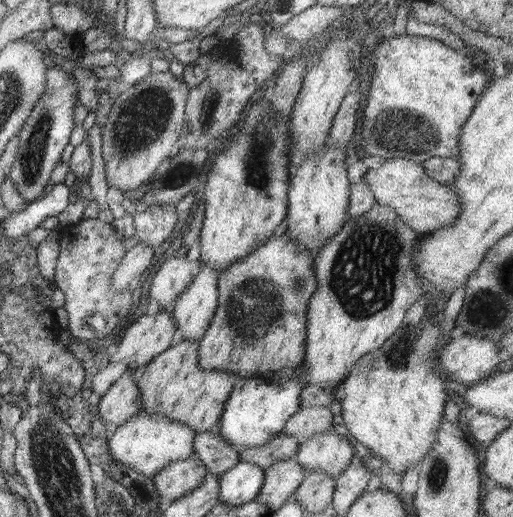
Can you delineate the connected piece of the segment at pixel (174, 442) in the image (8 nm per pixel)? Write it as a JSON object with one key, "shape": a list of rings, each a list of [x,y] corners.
{"shape":[[[141,410],[113,432],[109,439],[109,449],[111,449],[111,458],[115,458],[115,462],[131,466],[131,469],[137,470],[138,474],[153,478],[167,464],[191,457],[195,436],[195,430],[191,430],[191,427],[179,420],[173,418],[169,420],[167,416],[149,414]]]}

